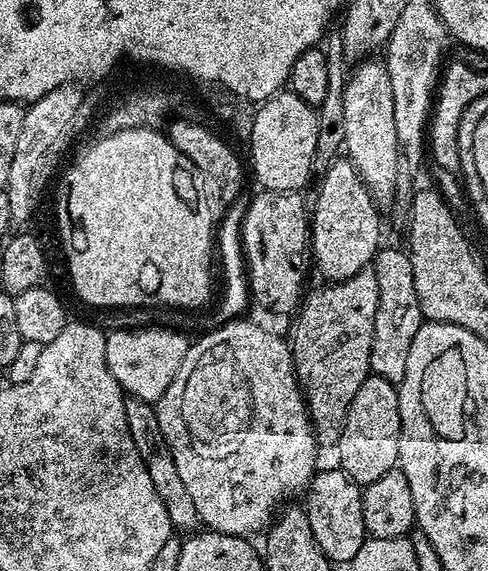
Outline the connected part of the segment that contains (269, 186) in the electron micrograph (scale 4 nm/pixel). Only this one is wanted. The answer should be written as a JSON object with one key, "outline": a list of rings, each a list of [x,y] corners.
{"outline":[[[281,90],[272,96],[270,99],[263,101],[259,105],[260,108],[255,109],[254,115],[250,120],[250,133],[252,132],[252,168],[250,164],[250,172],[256,175],[256,180],[260,183],[261,189],[270,192],[300,192],[309,187],[312,180],[312,163],[314,162],[314,146],[318,146],[318,118],[316,117],[316,108],[313,105],[302,102],[302,98],[298,98],[298,94],[294,94],[291,90]]]}

